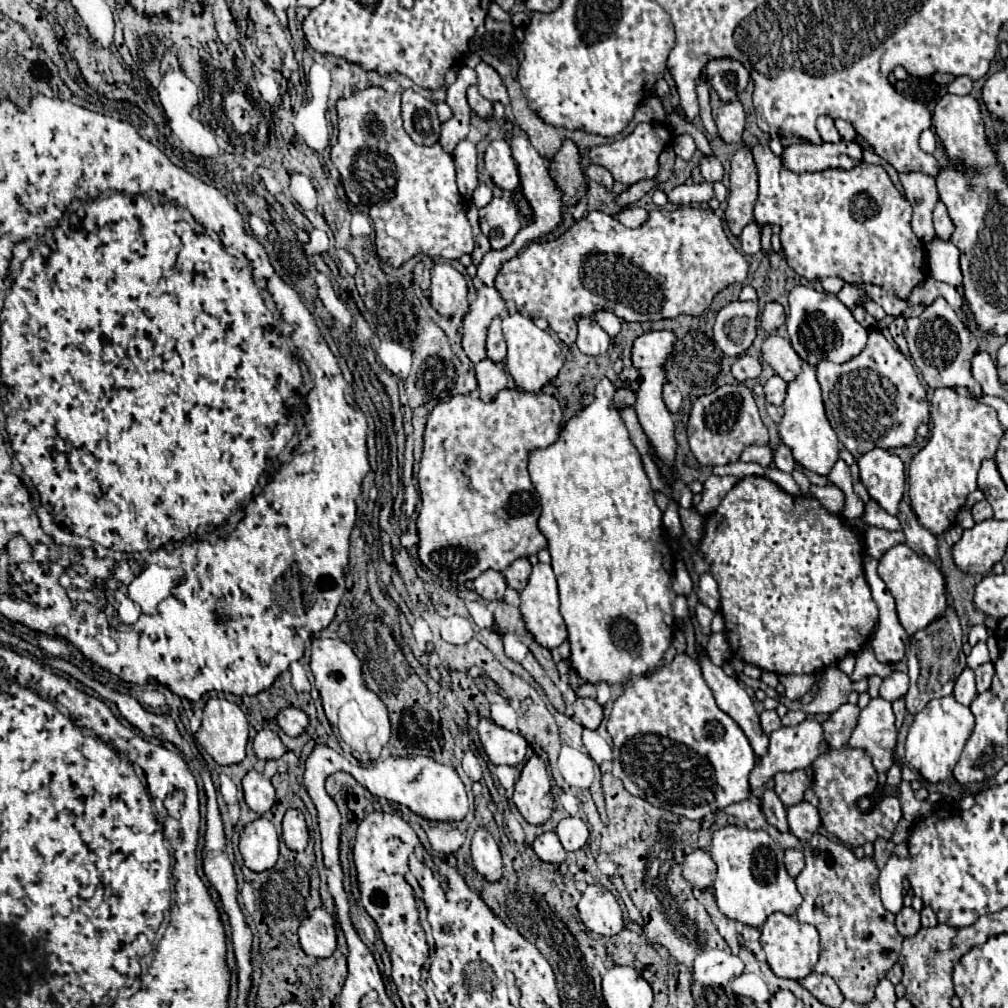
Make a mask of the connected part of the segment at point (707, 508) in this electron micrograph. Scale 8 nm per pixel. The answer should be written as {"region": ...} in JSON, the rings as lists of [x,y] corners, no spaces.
{"region":[[[712,475],[704,481],[704,491],[702,491],[702,501],[696,505],[700,515],[708,515],[714,513],[720,505],[720,501],[726,497],[726,493],[732,489],[732,485],[736,485],[736,477],[734,475]]]}

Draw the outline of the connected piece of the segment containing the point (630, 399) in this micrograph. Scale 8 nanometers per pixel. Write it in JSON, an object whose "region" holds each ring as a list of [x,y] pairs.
{"region":[[[624,387],[618,389],[616,395],[614,395],[614,399],[612,399],[612,405],[614,405],[616,411],[620,411],[624,407],[632,407],[634,405],[634,391],[624,389]]]}

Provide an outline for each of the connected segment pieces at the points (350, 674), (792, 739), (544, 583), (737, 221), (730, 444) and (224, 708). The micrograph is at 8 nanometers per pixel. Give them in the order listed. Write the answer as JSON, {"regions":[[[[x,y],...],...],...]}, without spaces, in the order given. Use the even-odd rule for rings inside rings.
{"regions":[[[[312,639],[312,659],[310,659],[310,669],[314,673],[316,679],[316,687],[320,691],[322,697],[322,707],[326,711],[328,721],[332,723],[332,727],[336,727],[338,721],[338,709],[346,703],[346,701],[358,701],[360,709],[364,711],[364,715],[376,723],[376,733],[370,737],[366,751],[370,755],[370,759],[378,759],[382,747],[388,743],[390,739],[390,721],[388,721],[388,711],[384,707],[384,703],[380,701],[380,697],[376,693],[372,693],[370,689],[366,689],[364,681],[362,681],[362,665],[358,661],[358,657],[354,655],[354,651],[350,649],[350,645],[346,645],[342,639]]],[[[806,719],[796,727],[782,727],[778,731],[774,731],[770,735],[770,749],[764,757],[756,759],[756,767],[750,773],[750,789],[758,789],[762,785],[766,785],[766,781],[770,781],[774,777],[774,773],[778,771],[794,771],[794,769],[808,769],[812,765],[812,761],[826,751],[824,745],[824,733],[822,727],[816,719]]],[[[538,563],[532,567],[532,575],[528,579],[528,585],[520,593],[520,613],[524,619],[526,629],[534,635],[534,641],[538,645],[544,645],[546,649],[558,647],[566,639],[566,625],[558,611],[558,589],[556,589],[556,577],[552,573],[552,567],[548,563]]],[[[742,147],[732,157],[730,171],[730,193],[726,207],[726,221],[730,233],[738,237],[742,229],[754,221],[754,203],[758,197],[758,175],[754,167],[754,159],[748,147]]],[[[734,383],[698,397],[690,411],[688,441],[698,463],[712,467],[736,463],[748,445],[768,445],[768,429],[758,415],[752,389],[742,383]]],[[[220,697],[208,699],[204,711],[202,711],[202,725],[194,733],[196,743],[202,745],[210,757],[218,765],[234,765],[240,763],[246,757],[246,743],[248,743],[248,721],[242,709],[236,703],[230,703]]]]}

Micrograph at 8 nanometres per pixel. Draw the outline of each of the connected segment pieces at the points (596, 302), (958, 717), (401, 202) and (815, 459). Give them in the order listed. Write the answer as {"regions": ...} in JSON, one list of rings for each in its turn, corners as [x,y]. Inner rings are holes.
{"regions":[[[[656,209],[638,229],[628,229],[618,223],[618,219],[602,211],[592,211],[568,227],[560,237],[550,241],[532,241],[522,253],[504,261],[494,287],[504,301],[514,301],[518,313],[530,319],[544,317],[552,325],[552,331],[566,345],[572,345],[576,341],[576,333],[570,333],[570,321],[574,321],[576,315],[592,315],[600,309],[610,309],[622,321],[640,323],[678,317],[684,313],[702,315],[720,289],[744,281],[746,275],[746,259],[730,245],[722,229],[722,221],[710,209]]],[[[952,695],[942,699],[932,699],[928,705],[914,717],[914,723],[906,737],[906,755],[904,761],[910,769],[918,771],[930,783],[942,783],[952,777],[952,769],[974,729],[974,715],[970,707],[960,705]]],[[[370,87],[366,91],[356,91],[350,99],[340,99],[336,109],[338,143],[332,147],[332,163],[340,171],[346,197],[374,221],[378,257],[390,267],[400,267],[418,253],[444,259],[460,259],[462,255],[470,255],[474,239],[472,227],[466,219],[464,199],[458,193],[454,159],[444,153],[440,145],[422,147],[408,137],[400,117],[400,95],[386,93],[382,87]]],[[[802,363],[802,373],[792,383],[788,383],[784,411],[786,413],[778,423],[778,435],[782,443],[792,451],[794,459],[800,465],[804,465],[808,471],[814,471],[818,475],[828,475],[834,463],[838,461],[840,441],[826,419],[824,403],[820,397],[820,385],[816,381],[816,371],[814,367],[808,367],[808,363]]]]}

